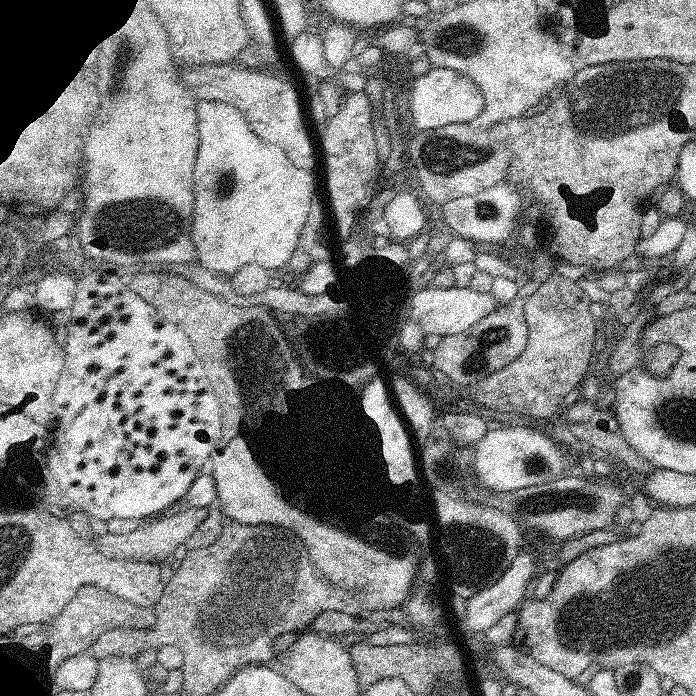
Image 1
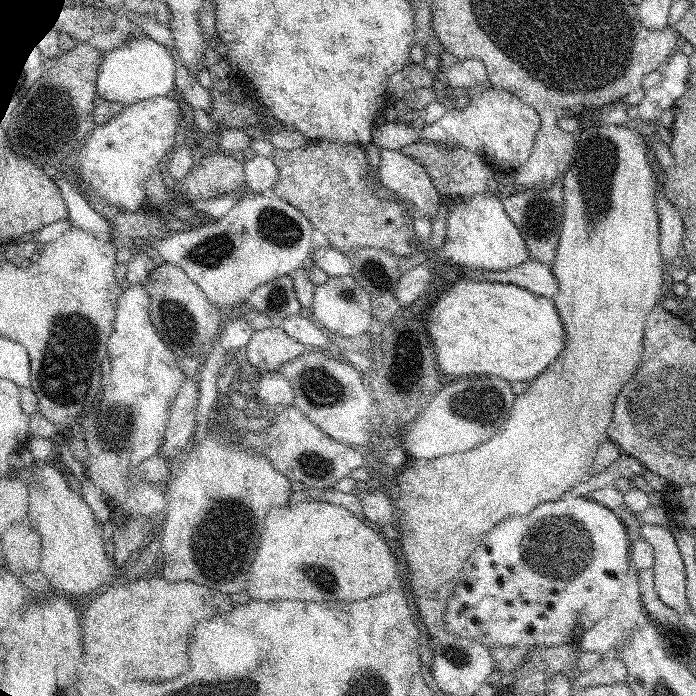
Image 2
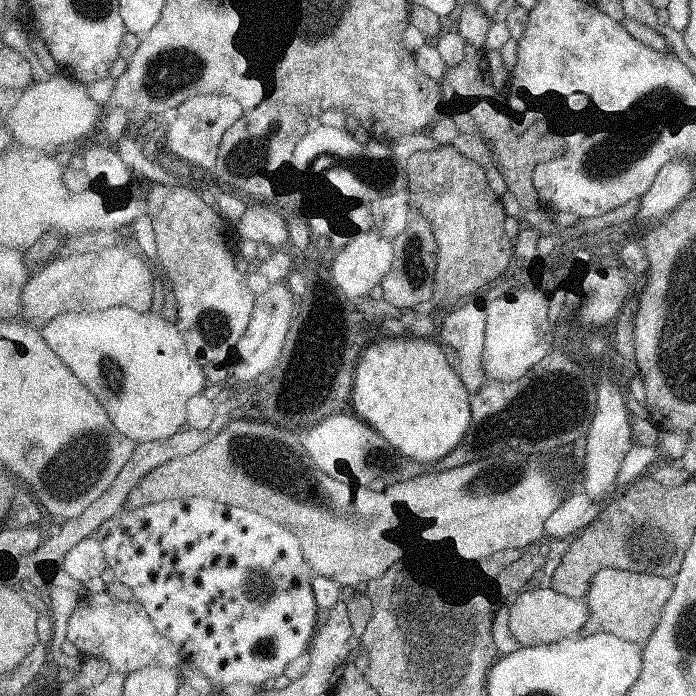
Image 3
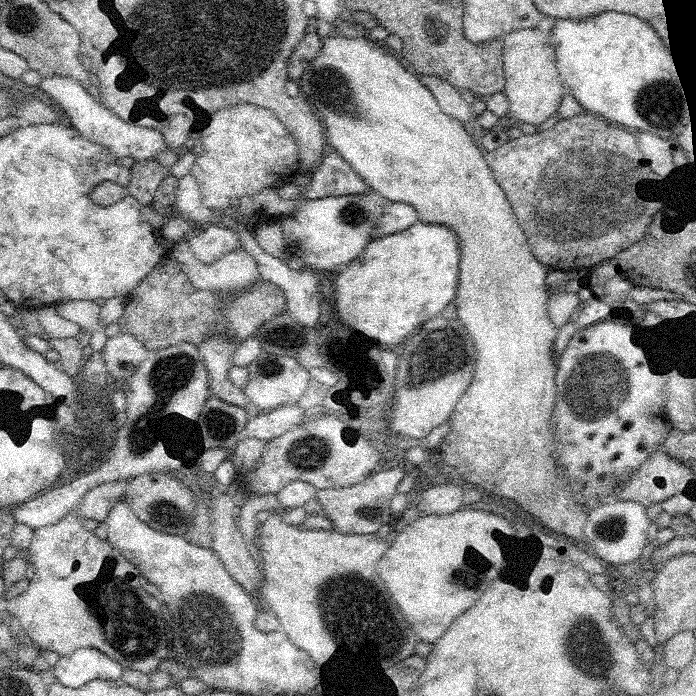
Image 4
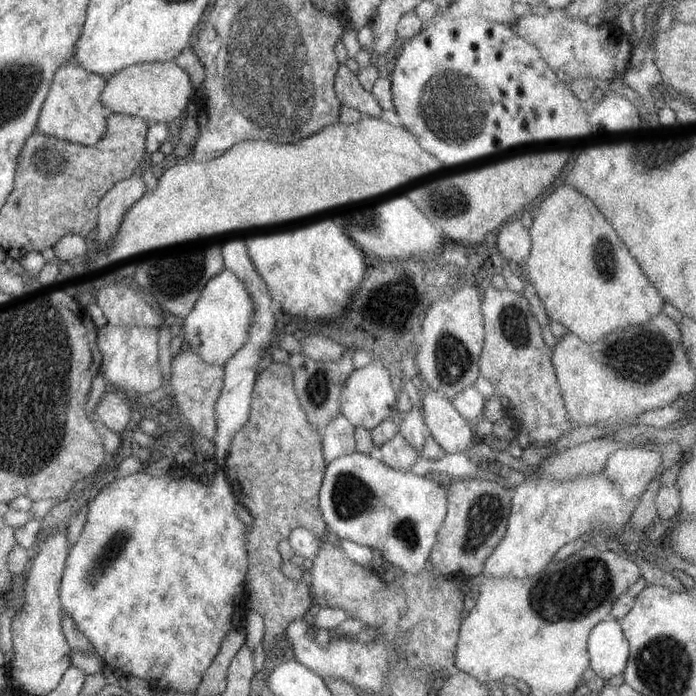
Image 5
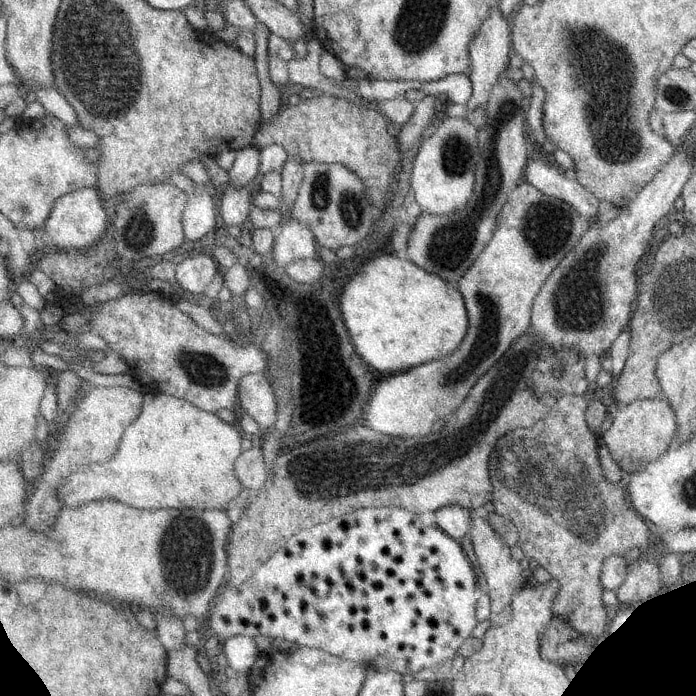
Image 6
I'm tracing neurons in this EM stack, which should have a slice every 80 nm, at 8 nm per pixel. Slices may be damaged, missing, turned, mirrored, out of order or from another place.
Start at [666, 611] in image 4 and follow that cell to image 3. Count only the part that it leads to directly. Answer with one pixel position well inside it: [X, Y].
[0, 633]

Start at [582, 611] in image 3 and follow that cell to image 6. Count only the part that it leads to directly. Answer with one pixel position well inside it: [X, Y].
[642, 431]

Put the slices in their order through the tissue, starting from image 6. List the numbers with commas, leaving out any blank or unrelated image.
6, 1, 3, 5, 2, 4

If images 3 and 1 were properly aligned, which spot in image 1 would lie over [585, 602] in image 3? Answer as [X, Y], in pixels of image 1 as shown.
[369, 692]

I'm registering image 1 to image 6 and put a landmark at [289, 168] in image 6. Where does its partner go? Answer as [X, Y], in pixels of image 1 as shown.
[522, 303]

